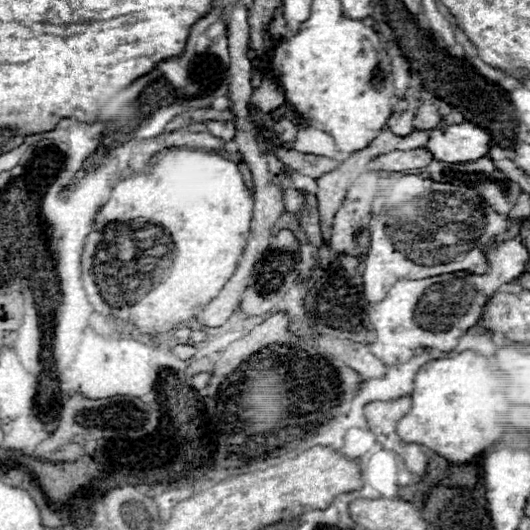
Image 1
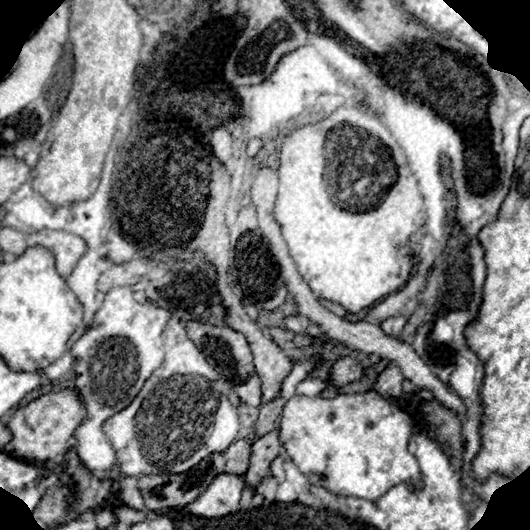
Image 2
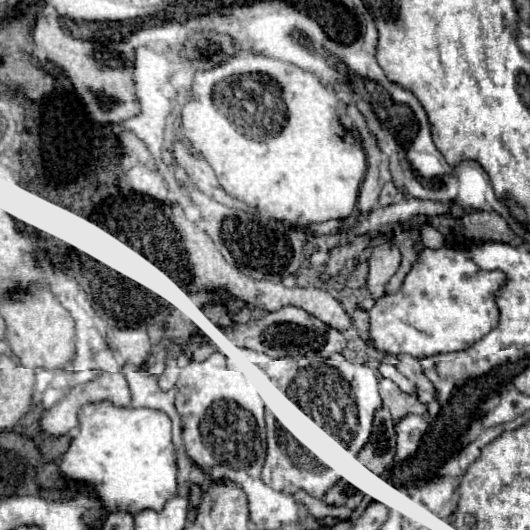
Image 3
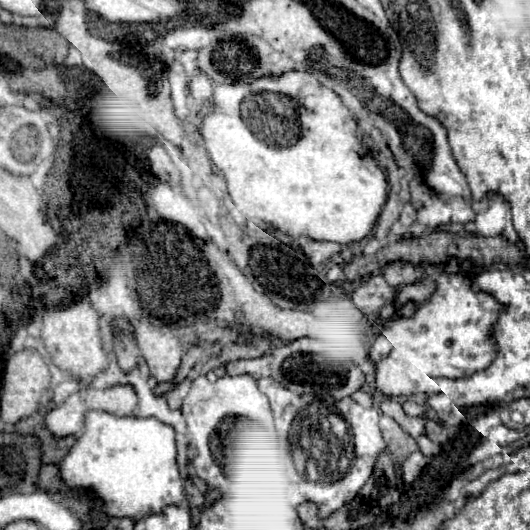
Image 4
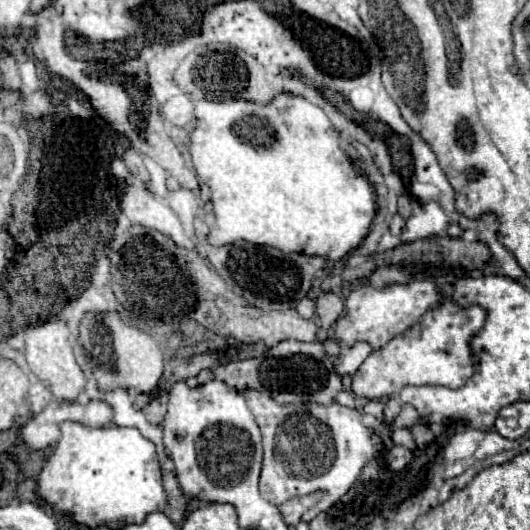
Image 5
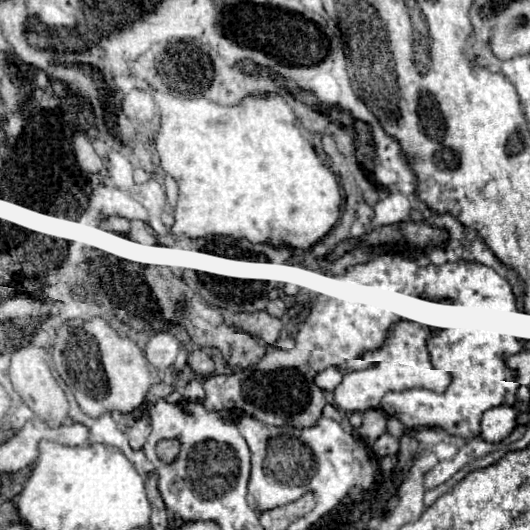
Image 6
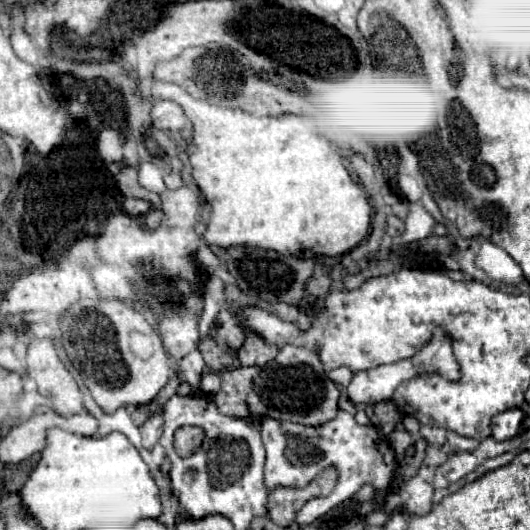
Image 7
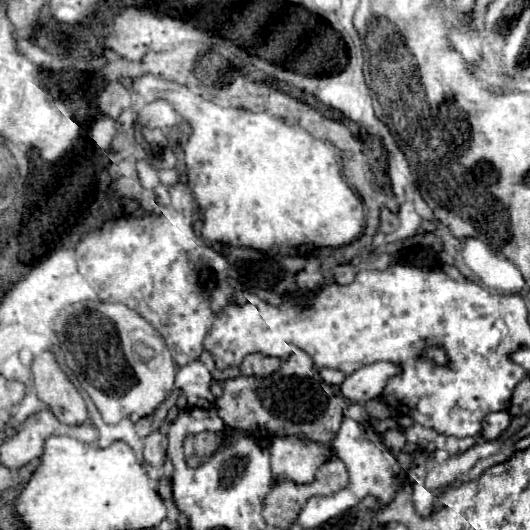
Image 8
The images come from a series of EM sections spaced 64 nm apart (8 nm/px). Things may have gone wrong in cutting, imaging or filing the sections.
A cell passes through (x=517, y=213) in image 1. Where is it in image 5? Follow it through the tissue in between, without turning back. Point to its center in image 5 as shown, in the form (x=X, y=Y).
(x=292, y=511)

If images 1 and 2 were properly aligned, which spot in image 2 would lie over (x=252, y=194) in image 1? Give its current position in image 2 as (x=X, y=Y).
(x=326, y=303)

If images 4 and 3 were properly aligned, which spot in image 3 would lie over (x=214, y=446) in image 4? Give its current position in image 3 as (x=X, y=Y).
(x=205, y=437)

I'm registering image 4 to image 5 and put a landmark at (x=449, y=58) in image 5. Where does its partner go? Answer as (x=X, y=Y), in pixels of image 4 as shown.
(x=464, y=50)

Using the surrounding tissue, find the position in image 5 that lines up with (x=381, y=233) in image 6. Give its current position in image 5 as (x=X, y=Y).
(x=411, y=246)

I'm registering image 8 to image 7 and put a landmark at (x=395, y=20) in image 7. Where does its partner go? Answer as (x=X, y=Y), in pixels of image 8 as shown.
(x=390, y=16)

